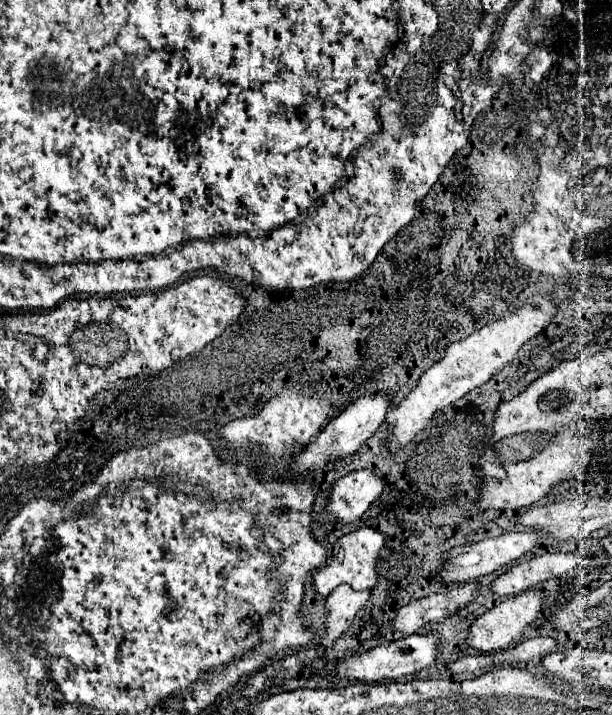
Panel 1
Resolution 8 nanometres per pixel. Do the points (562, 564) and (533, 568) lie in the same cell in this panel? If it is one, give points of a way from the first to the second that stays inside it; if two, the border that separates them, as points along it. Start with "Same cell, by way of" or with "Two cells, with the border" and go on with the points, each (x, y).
Same cell, by way of (548, 562)

